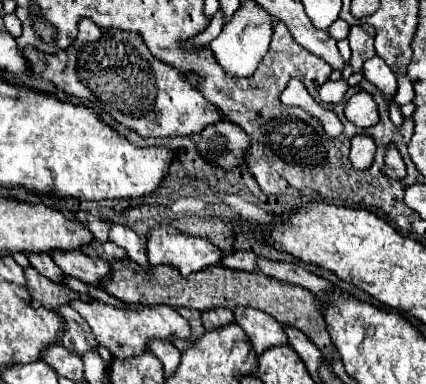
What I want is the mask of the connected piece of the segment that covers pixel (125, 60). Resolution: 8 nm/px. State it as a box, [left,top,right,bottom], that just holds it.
[23,19,223,139]

